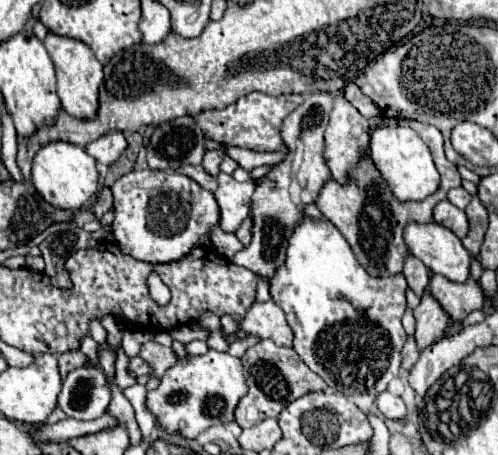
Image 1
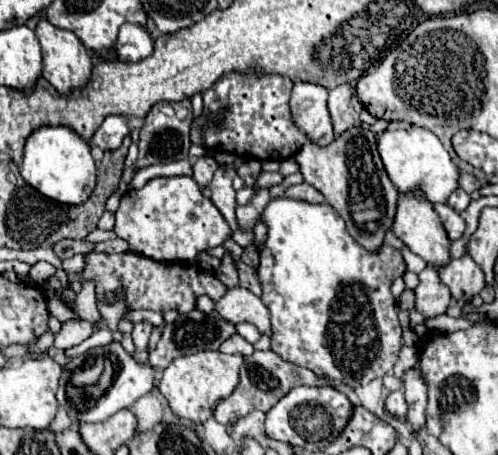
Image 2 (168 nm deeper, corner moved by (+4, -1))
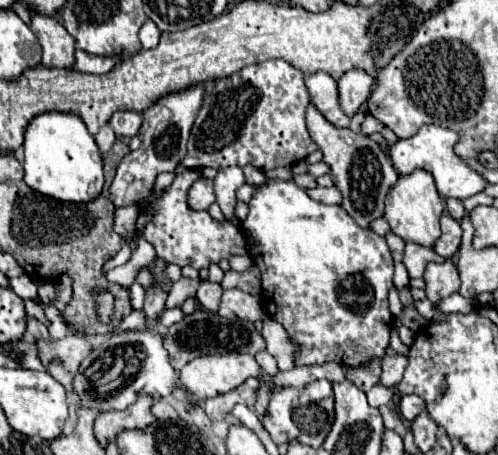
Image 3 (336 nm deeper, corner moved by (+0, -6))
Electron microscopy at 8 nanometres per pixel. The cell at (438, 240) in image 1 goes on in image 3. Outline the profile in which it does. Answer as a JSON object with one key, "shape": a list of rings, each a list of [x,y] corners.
{"shape":[[[418,169],[412,175],[398,177],[398,183],[386,197],[386,221],[392,231],[402,237],[406,243],[416,243],[422,247],[434,247],[436,239],[440,239],[440,215],[444,211],[442,199],[434,187],[434,179],[430,173]]]}

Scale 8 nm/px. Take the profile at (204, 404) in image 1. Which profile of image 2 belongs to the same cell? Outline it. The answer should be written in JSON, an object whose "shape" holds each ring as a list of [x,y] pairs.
{"shape":[[[208,350],[188,358],[176,358],[176,362],[164,370],[160,392],[166,396],[176,416],[188,418],[192,422],[206,422],[212,416],[216,402],[220,398],[228,398],[228,394],[232,394],[232,390],[238,386],[238,370],[242,360],[242,354],[222,354]]]}

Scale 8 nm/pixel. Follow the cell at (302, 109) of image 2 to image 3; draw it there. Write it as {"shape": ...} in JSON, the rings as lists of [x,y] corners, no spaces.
{"shape":[[[314,73],[304,79],[308,93],[310,93],[310,103],[332,123],[334,127],[348,127],[350,117],[346,117],[340,107],[338,107],[338,91],[336,91],[336,81],[326,75],[326,73]]]}

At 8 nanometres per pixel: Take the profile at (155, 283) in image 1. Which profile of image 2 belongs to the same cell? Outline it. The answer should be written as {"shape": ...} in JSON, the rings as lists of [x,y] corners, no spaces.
{"shape":[[[190,176],[154,178],[140,190],[128,190],[116,210],[116,234],[130,244],[130,250],[156,262],[194,262],[196,254],[224,244],[232,230],[212,200],[204,198]]]}

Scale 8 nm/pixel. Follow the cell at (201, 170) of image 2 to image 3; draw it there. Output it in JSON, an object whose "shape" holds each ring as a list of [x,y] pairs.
{"shape":[[[206,177],[196,179],[188,191],[188,205],[192,209],[208,209],[212,203],[214,203],[212,179],[206,179]]]}

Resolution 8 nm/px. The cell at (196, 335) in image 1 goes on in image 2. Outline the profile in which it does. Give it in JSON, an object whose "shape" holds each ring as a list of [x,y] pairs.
{"shape":[[[244,322],[244,324],[238,324],[236,326],[238,328],[238,332],[240,332],[240,336],[246,340],[246,342],[250,342],[250,344],[254,344],[256,340],[260,340],[260,332],[258,332],[258,328],[254,326],[254,324],[248,324],[248,322]]]}

